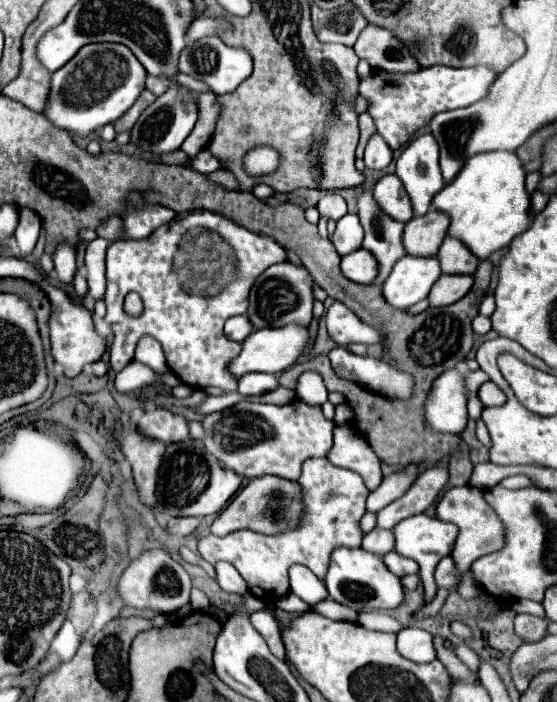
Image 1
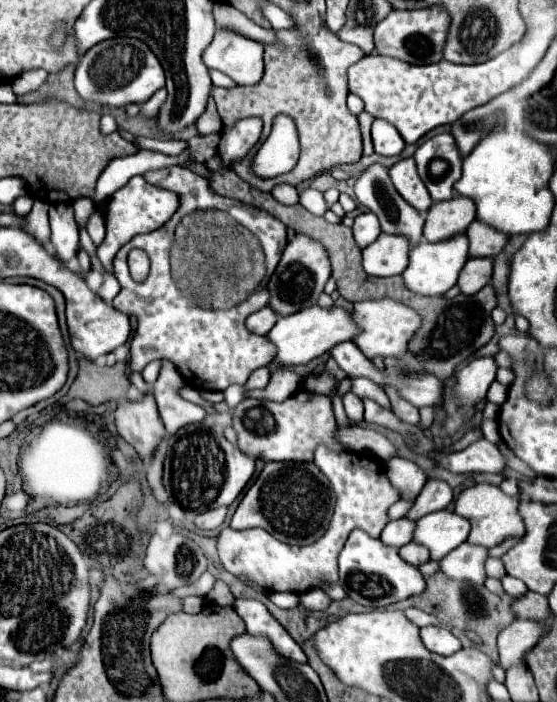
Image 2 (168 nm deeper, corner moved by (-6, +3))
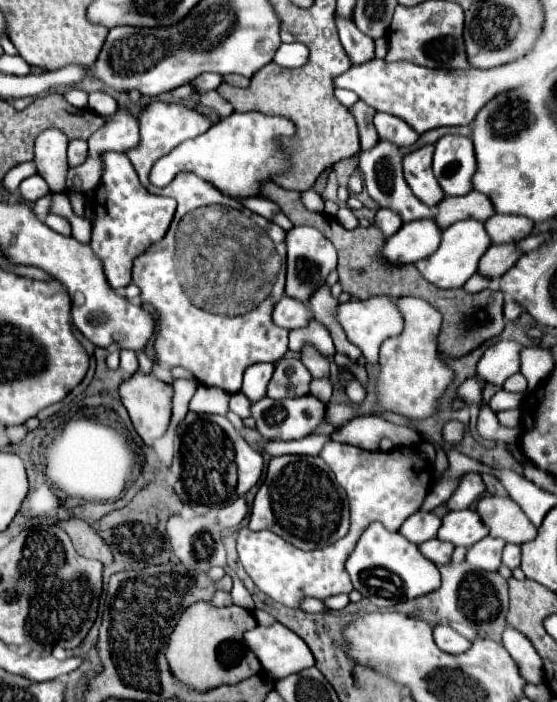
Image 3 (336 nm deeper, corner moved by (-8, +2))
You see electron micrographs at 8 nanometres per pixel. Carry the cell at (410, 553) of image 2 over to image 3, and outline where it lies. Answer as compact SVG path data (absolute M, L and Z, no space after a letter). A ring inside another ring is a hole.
M437 538L423 542L419 548L421 548L421 552L423 552L429 560L433 560L437 566L449 564L449 562L451 562L451 554L453 554L453 550L455 550L455 546L453 546L451 542L441 542L441 540L437 540Z

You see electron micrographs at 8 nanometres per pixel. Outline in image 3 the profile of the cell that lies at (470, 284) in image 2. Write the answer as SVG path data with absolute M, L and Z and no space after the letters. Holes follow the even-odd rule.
M493 244L481 258L479 272L483 276L489 276L491 280L497 280L519 260L521 254L523 252L517 248L517 244L503 244L503 246Z

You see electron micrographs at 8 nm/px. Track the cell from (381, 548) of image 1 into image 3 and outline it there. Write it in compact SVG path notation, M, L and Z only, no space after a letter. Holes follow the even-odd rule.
M415 512L413 516L409 516L403 526L401 526L401 534L415 544L421 544L431 538L437 536L437 530L441 528L441 518L433 512Z

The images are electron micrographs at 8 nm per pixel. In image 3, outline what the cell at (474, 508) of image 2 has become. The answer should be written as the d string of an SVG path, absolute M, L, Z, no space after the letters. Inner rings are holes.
M481 498L477 502L477 512L489 526L489 536L503 538L513 544L525 544L537 536L537 528L511 498Z

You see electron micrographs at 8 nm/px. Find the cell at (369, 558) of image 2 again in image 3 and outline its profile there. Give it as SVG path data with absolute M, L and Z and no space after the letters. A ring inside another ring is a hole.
M373 522L363 532L355 550L347 558L347 572L355 590L379 608L393 608L399 602L425 596L441 586L439 568L421 554L419 546L399 532L389 532L381 522Z

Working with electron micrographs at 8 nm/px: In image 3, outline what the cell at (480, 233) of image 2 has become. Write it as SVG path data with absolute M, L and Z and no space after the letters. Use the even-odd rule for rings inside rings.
M495 214L485 222L485 228L493 244L519 242L531 234L533 226L535 226L533 220L521 218L517 214Z

